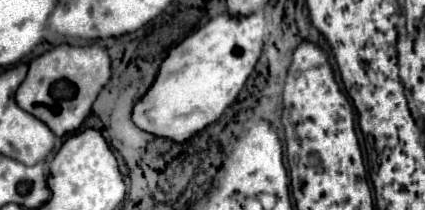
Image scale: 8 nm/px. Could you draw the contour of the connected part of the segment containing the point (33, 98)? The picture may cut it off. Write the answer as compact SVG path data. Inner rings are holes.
M58 45L30 63L30 71L16 93L16 103L24 111L42 119L54 131L54 135L62 137L82 125L98 93L110 81L110 75L110 55L102 47Z

